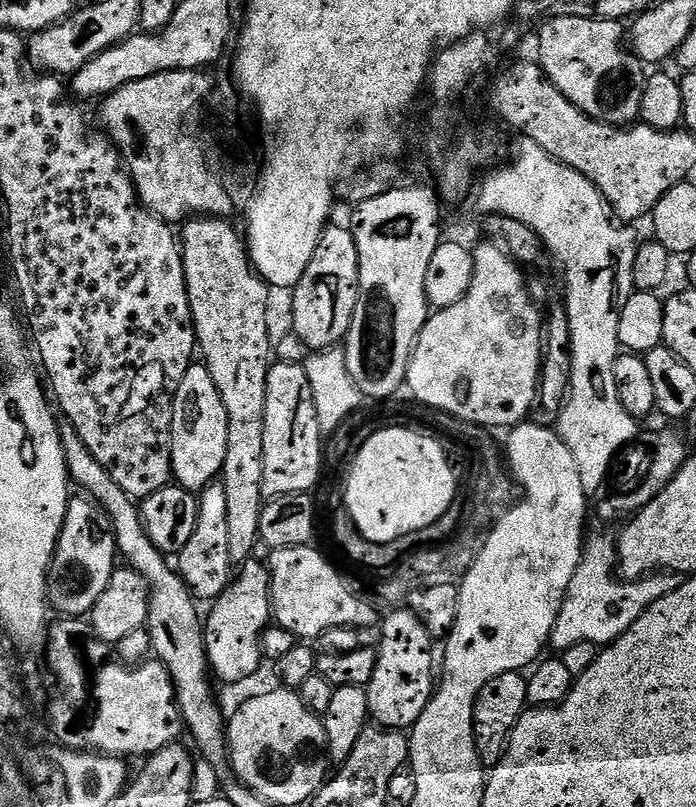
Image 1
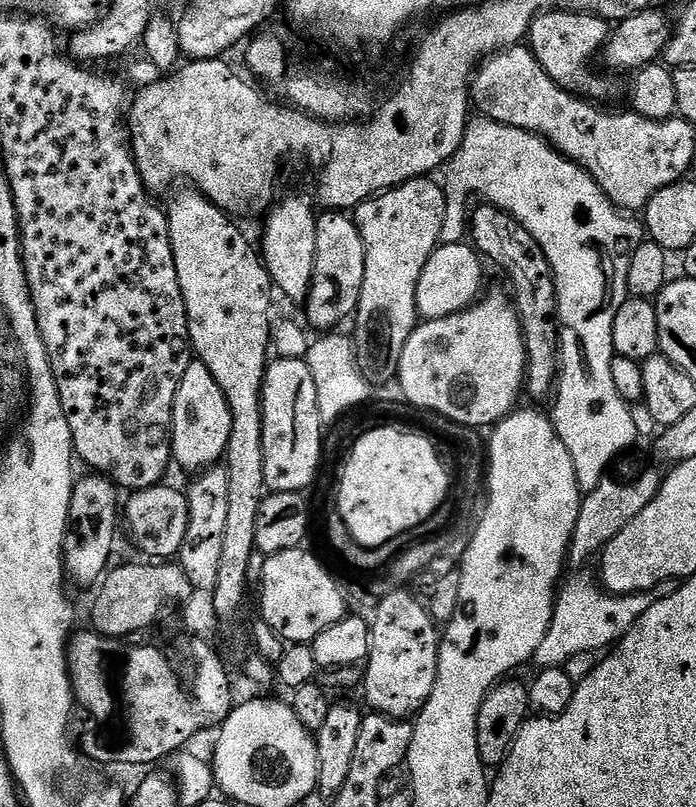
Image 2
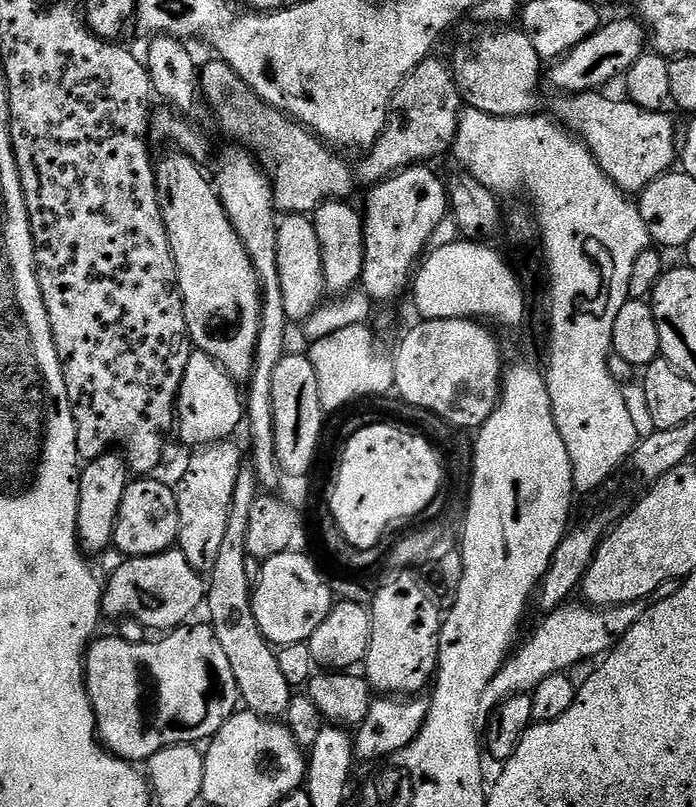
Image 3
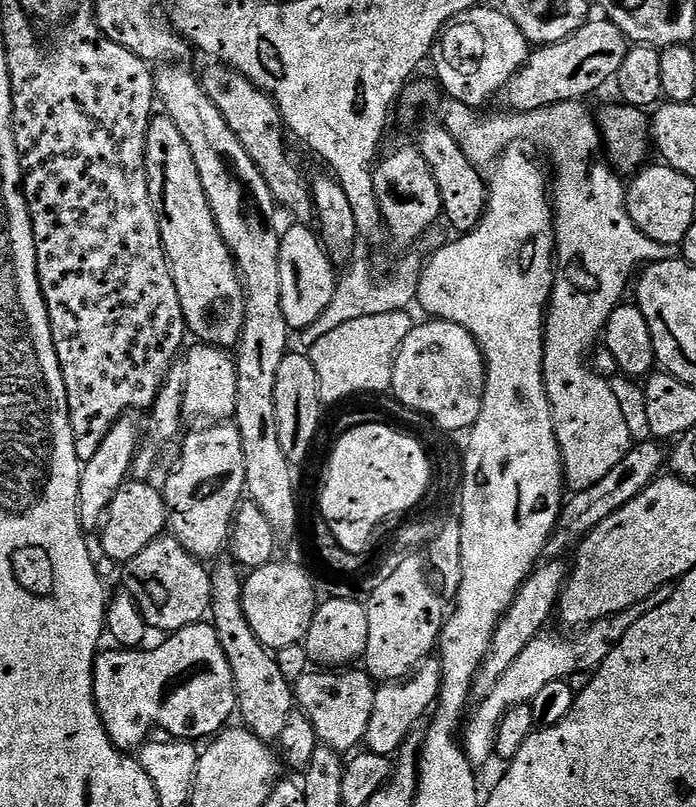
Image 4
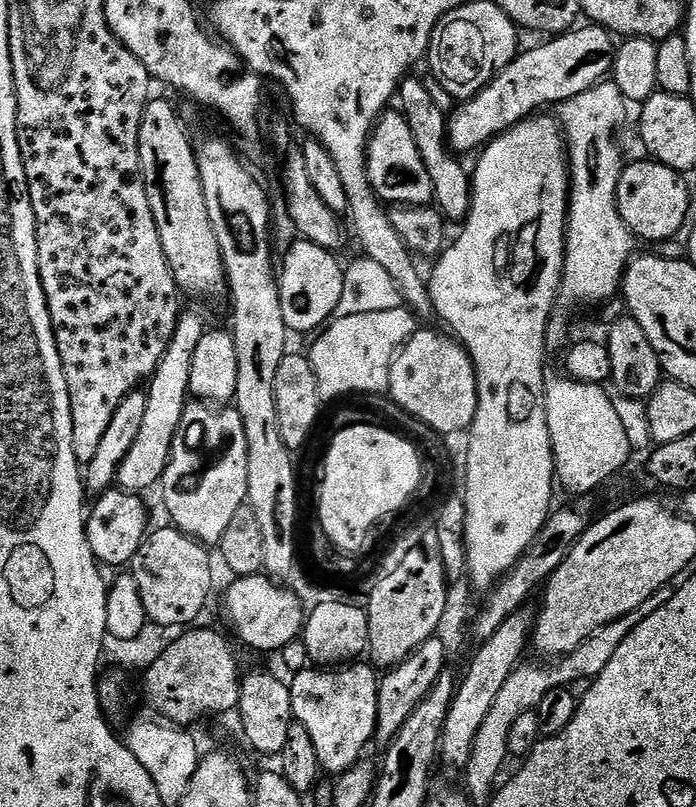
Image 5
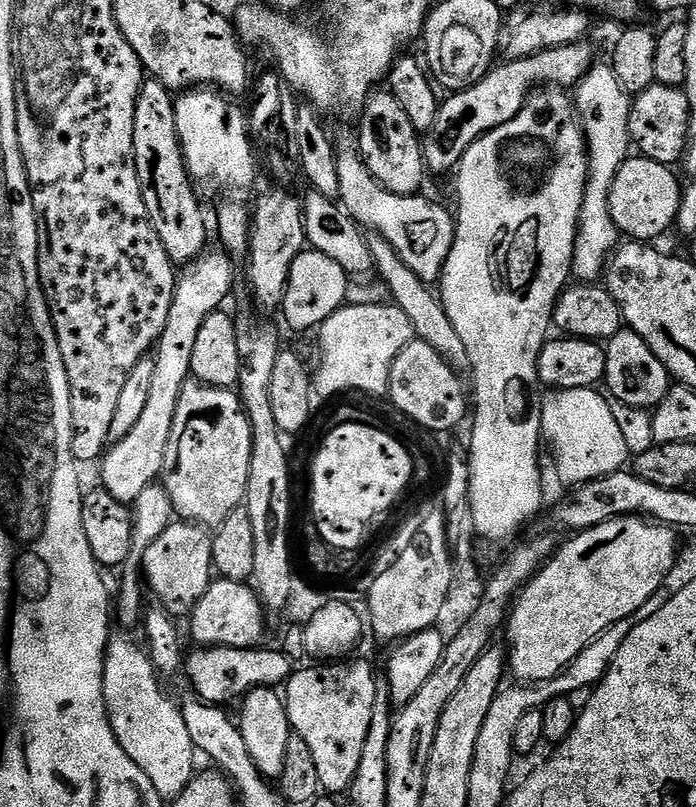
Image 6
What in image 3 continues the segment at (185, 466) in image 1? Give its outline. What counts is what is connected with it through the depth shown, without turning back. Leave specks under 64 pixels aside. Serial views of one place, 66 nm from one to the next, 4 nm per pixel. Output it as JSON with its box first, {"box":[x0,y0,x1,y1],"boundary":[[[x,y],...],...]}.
{"box":[174,351,246,450],"boundary":[[[193,351],[190,362],[186,362],[186,370],[182,374],[180,383],[180,395],[176,397],[174,405],[174,416],[178,421],[178,432],[180,428],[180,440],[184,444],[189,444],[189,449],[199,450],[205,444],[217,444],[220,440],[235,437],[236,427],[243,425],[246,420],[246,400],[238,389],[237,381],[222,370],[222,366],[210,354]]]}

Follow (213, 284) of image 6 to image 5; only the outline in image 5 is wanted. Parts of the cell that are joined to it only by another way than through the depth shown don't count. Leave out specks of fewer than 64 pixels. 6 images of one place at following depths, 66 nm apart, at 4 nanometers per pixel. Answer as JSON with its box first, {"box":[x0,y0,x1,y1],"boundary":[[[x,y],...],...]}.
{"box":[116,307,205,494],"boundary":[[[185,307],[180,313],[170,344],[166,346],[166,354],[162,354],[162,362],[158,362],[156,372],[147,381],[148,401],[142,430],[138,430],[138,438],[134,438],[134,446],[130,446],[126,458],[122,458],[122,466],[116,475],[116,484],[126,492],[144,494],[147,488],[155,484],[157,487],[164,479],[178,422],[182,422],[182,414],[190,403],[190,365],[194,363],[194,353],[205,331],[203,314],[196,308]]]}

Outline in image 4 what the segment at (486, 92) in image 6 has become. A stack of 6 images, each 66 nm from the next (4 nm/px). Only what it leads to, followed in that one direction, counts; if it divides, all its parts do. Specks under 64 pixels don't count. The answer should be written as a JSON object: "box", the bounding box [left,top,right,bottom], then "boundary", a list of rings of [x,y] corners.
{"box":[502,18,630,112],"boundary":[[[606,18],[599,19],[589,19],[562,42],[537,47],[504,88],[502,100],[509,104],[507,107],[513,112],[529,112],[567,100],[583,101],[588,98],[584,96],[598,91],[607,80],[609,83],[615,78],[626,58],[630,42],[618,26]]]}

